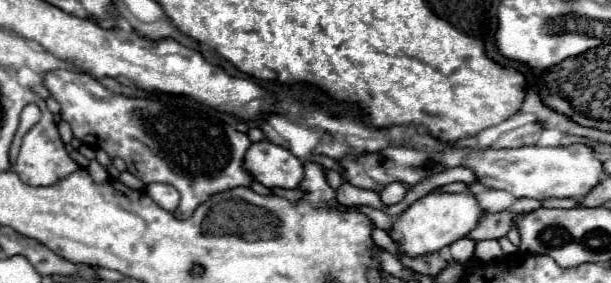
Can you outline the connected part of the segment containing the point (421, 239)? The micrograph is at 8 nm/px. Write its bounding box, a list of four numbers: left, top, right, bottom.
[389,192,483,258]

